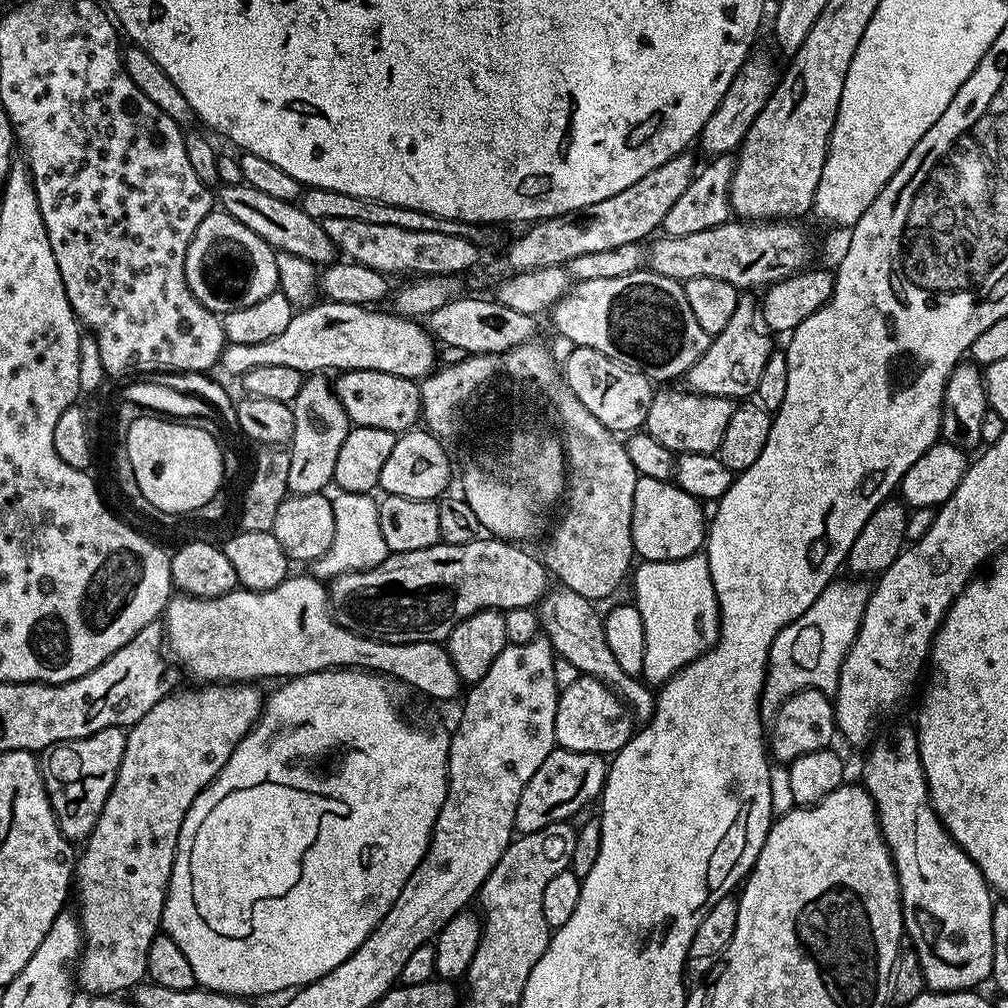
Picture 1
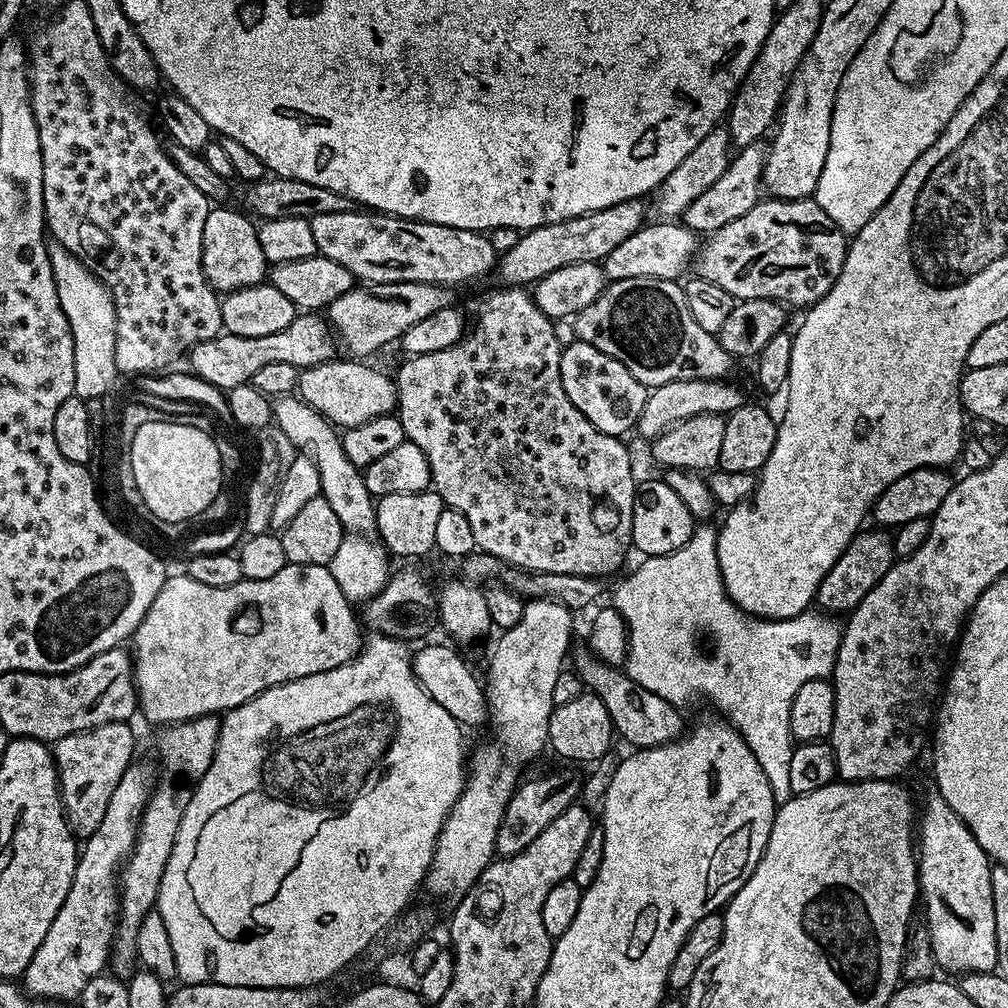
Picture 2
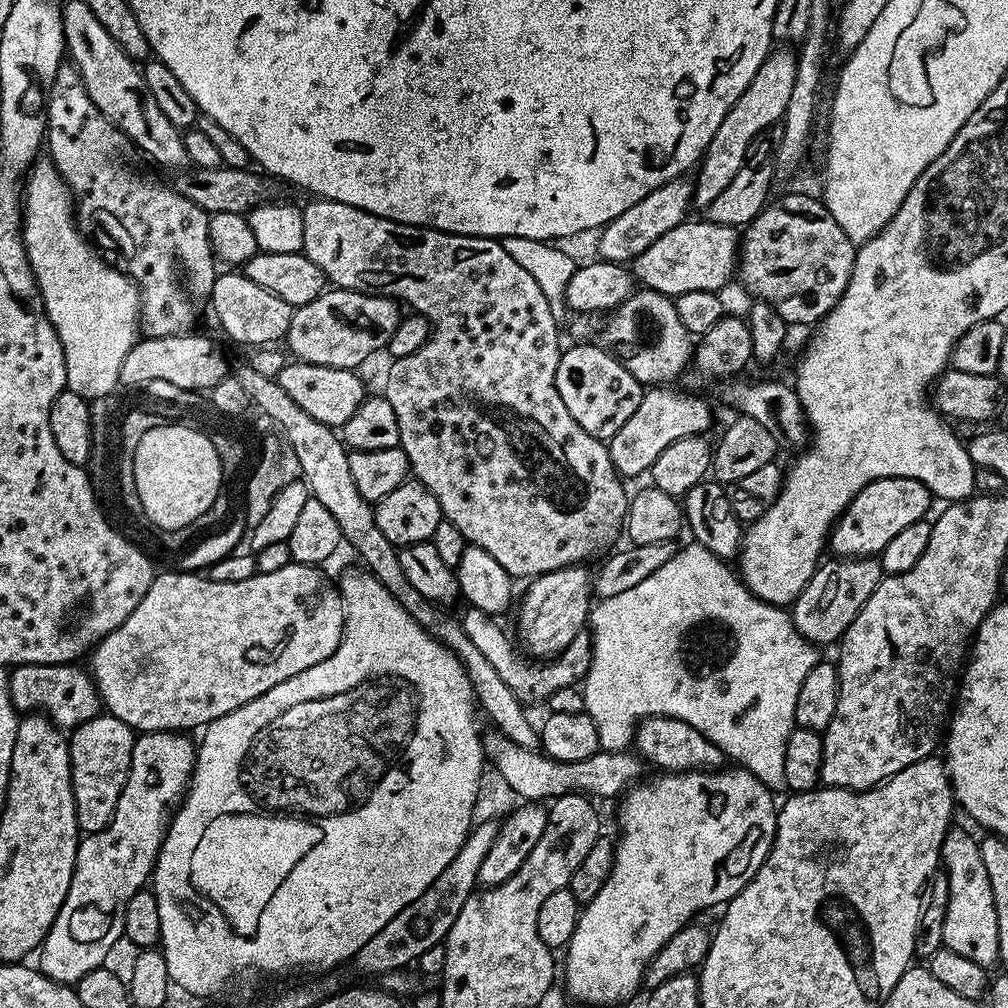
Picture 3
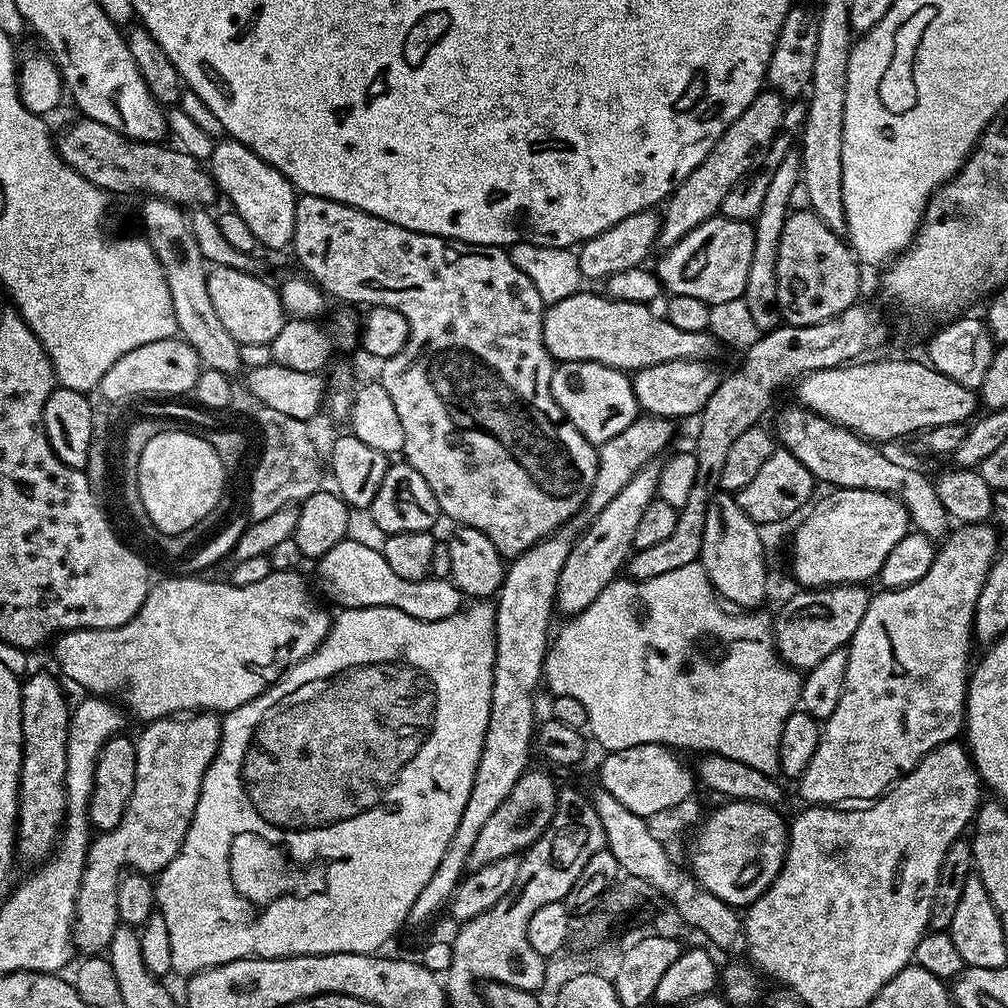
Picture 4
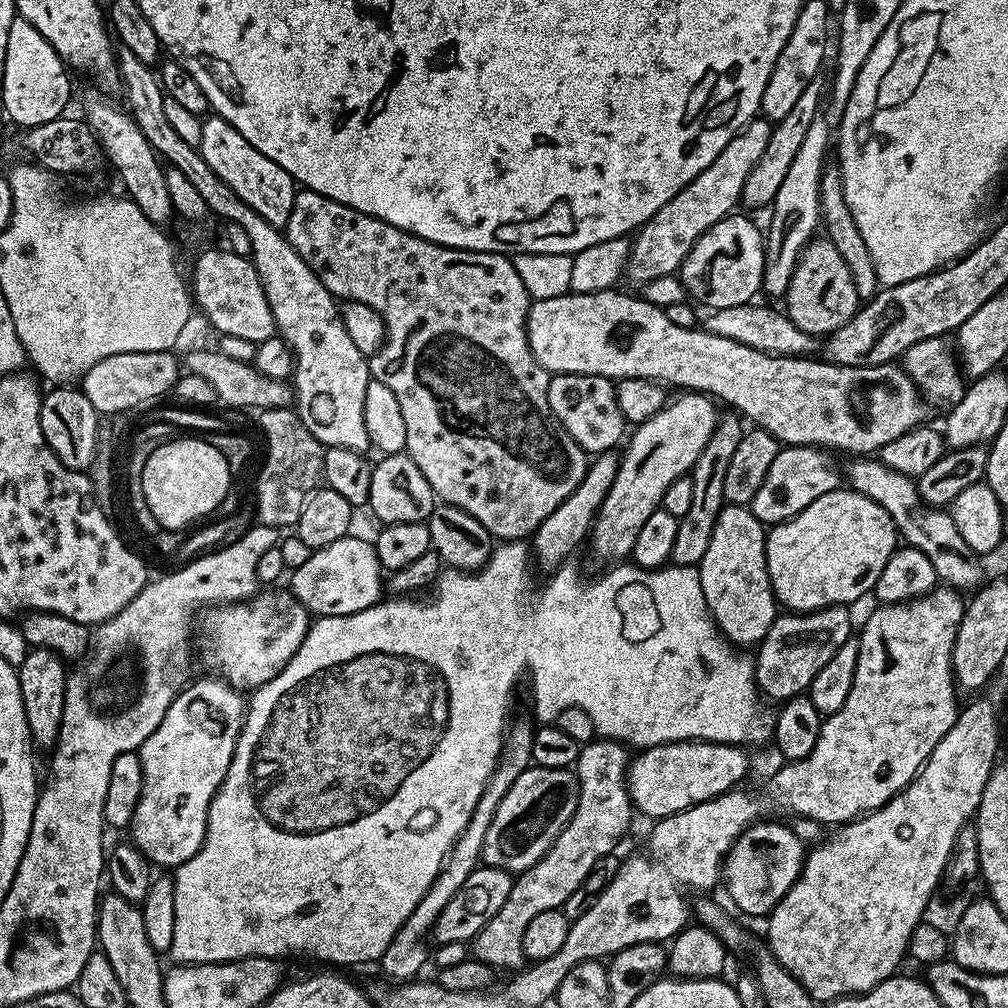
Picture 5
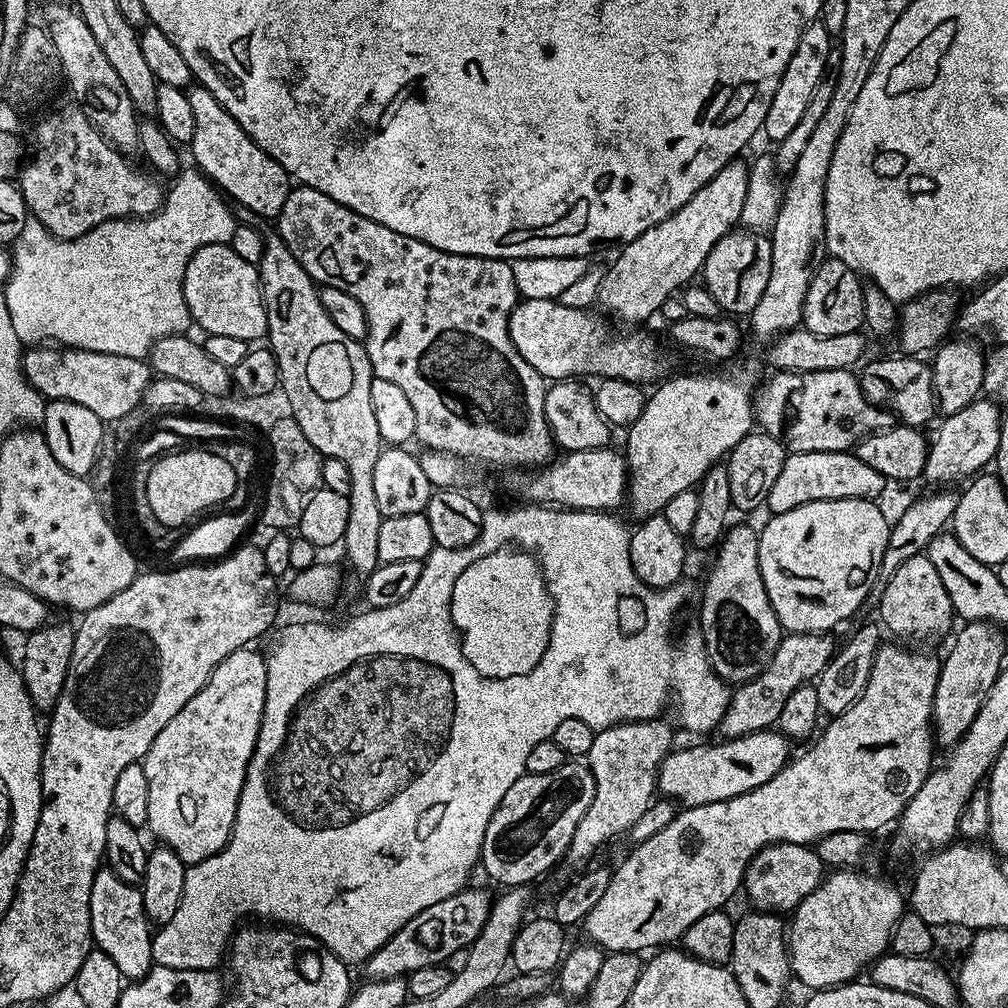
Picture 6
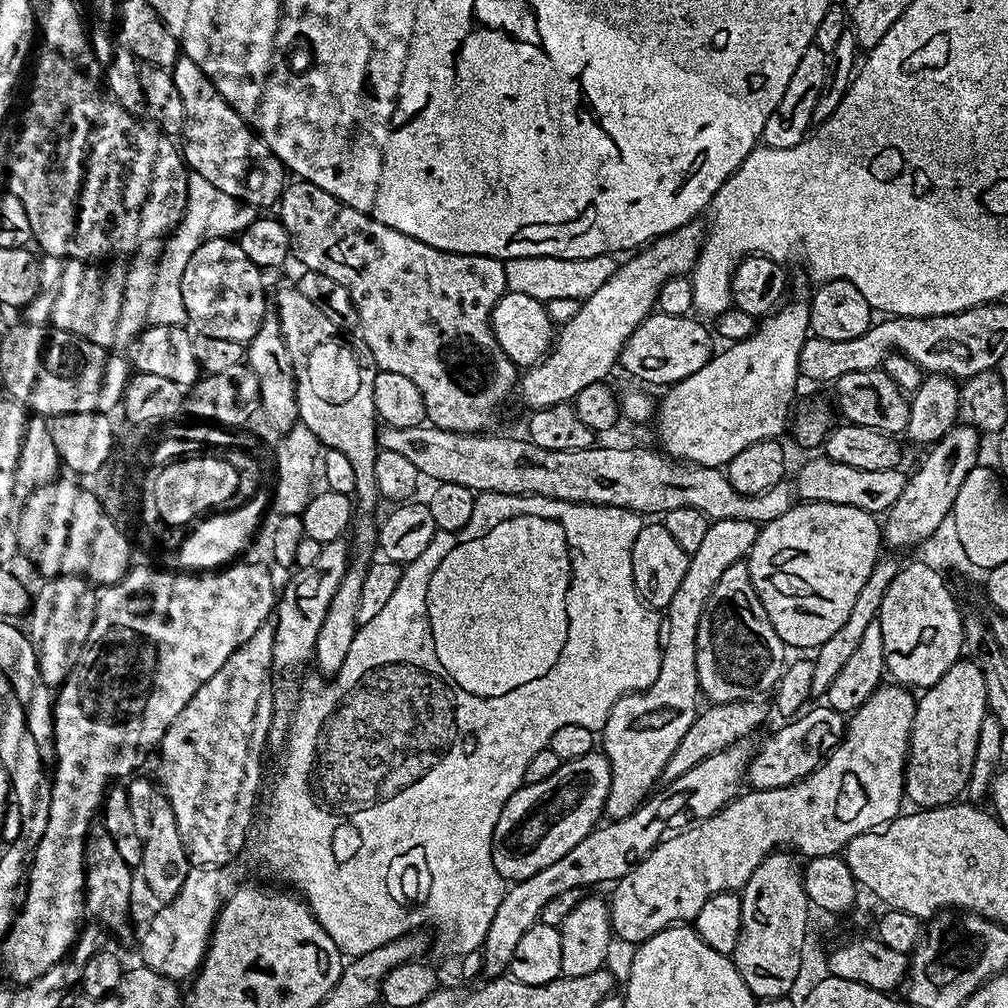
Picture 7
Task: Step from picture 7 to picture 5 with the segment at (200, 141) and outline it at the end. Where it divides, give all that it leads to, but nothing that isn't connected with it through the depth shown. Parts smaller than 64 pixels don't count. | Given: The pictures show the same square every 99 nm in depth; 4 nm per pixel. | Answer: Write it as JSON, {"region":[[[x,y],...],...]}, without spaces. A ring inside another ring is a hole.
{"region":[[[215,114],[204,120],[199,149],[206,166],[210,166],[210,170],[214,170],[214,174],[218,174],[218,178],[226,182],[226,186],[246,202],[246,206],[254,206],[270,226],[283,229],[287,225],[298,185],[286,170],[282,170],[282,166],[278,166],[278,162],[270,162],[266,154],[254,150],[254,146],[250,146],[250,142],[246,142],[230,122]]]}

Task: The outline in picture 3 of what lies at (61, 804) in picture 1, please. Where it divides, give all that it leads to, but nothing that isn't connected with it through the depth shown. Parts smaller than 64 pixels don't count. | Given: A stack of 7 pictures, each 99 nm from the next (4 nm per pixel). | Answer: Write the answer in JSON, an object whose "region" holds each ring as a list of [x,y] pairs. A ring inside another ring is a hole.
{"region":[[[107,714],[71,729],[68,753],[72,763],[74,806],[81,833],[102,830],[114,818],[114,806],[118,806],[118,794],[122,794],[122,786],[126,786],[135,741],[136,736],[126,722]]]}

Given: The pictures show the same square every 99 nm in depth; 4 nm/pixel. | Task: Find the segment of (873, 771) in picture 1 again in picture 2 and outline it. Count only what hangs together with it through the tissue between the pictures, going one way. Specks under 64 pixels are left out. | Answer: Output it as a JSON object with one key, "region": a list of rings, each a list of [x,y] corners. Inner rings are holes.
{"region":[[[928,786],[928,789],[924,792],[924,804],[922,800],[922,811],[918,816],[918,896],[922,901],[922,908],[924,904],[924,913],[922,913],[922,919],[927,924],[930,930],[930,942],[934,946],[934,958],[936,959],[937,965],[941,969],[944,968],[948,972],[956,972],[955,974],[963,974],[965,972],[990,972],[997,967],[998,964],[998,953],[996,951],[996,923],[994,922],[994,898],[992,897],[992,887],[990,886],[990,878],[992,877],[993,865],[990,863],[988,855],[982,850],[982,846],[978,846],[978,842],[974,838],[974,834],[970,834],[970,830],[962,822],[962,818],[958,818],[958,814],[954,814],[954,810],[950,810],[950,806],[946,802],[946,798],[942,798],[942,794],[937,790],[935,786]]]}

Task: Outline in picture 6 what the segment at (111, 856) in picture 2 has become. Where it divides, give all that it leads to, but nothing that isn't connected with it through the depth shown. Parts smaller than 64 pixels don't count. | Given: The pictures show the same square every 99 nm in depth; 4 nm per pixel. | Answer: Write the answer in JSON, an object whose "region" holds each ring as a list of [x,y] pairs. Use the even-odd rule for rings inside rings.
{"region":[[[240,648],[228,655],[214,669],[202,690],[198,690],[198,694],[194,694],[194,698],[190,698],[190,702],[186,702],[186,706],[182,706],[182,710],[178,710],[178,714],[174,714],[174,718],[162,726],[162,734],[154,738],[143,758],[146,782],[150,782],[147,831],[152,831],[160,839],[157,841],[161,845],[174,850],[174,854],[178,854],[186,866],[218,854],[230,838],[248,763],[258,742],[266,702],[267,677],[267,661],[254,648]]]}

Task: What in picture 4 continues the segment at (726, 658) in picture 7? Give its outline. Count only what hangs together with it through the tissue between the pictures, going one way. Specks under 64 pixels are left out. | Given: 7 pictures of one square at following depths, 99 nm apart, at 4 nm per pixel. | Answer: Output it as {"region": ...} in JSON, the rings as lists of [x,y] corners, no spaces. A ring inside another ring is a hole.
{"region":[[[718,490],[714,498],[710,498],[706,530],[702,530],[699,563],[703,564],[721,601],[740,610],[759,609],[768,592],[768,560],[764,557],[764,540],[760,532],[761,529],[744,513],[742,506],[738,506],[733,493]]]}

